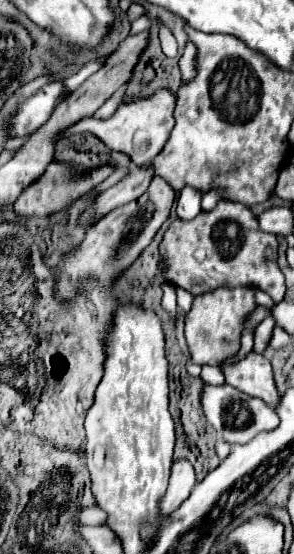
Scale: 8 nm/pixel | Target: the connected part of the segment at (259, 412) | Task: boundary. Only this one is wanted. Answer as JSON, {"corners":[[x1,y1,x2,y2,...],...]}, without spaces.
{"corners":[[206,384,202,388,202,394,200,394,200,406,202,406,202,412,204,412,206,420,212,424,212,428,228,444,246,444,258,432,272,430,272,428,278,426,278,416,268,404,262,404,262,400,258,400,258,398,246,396,244,392,238,392,236,388,230,388,230,384,220,384,220,386]]}

